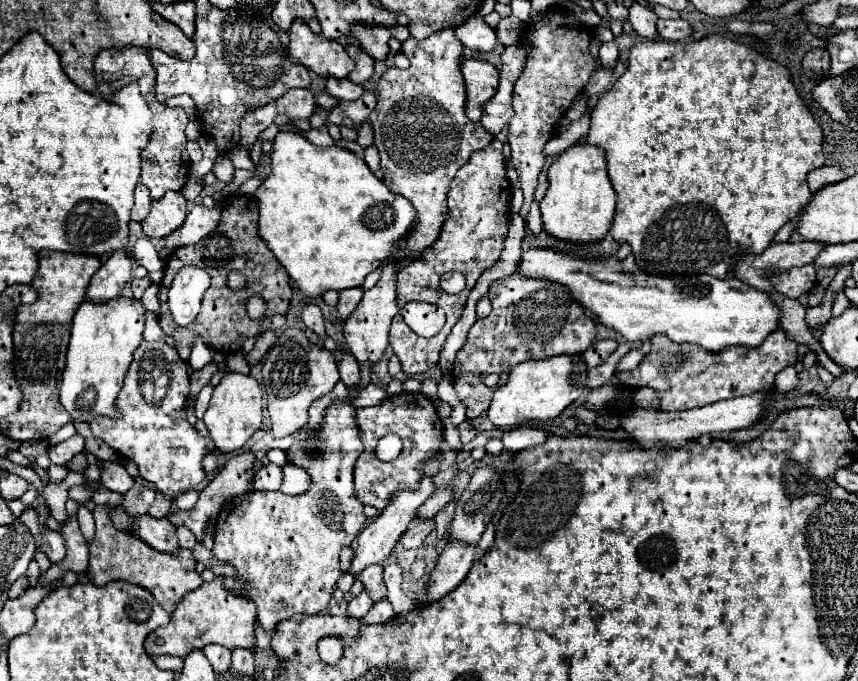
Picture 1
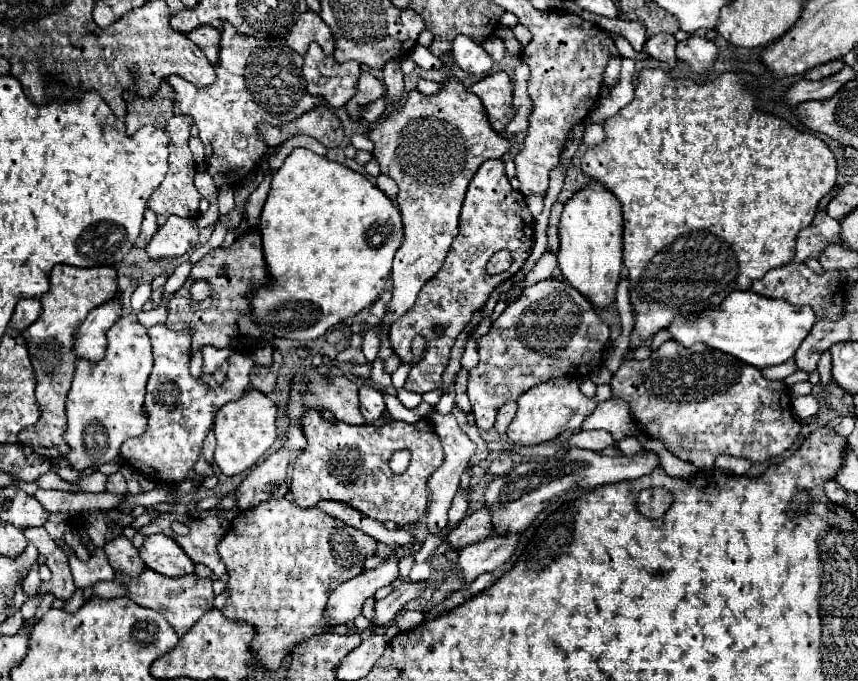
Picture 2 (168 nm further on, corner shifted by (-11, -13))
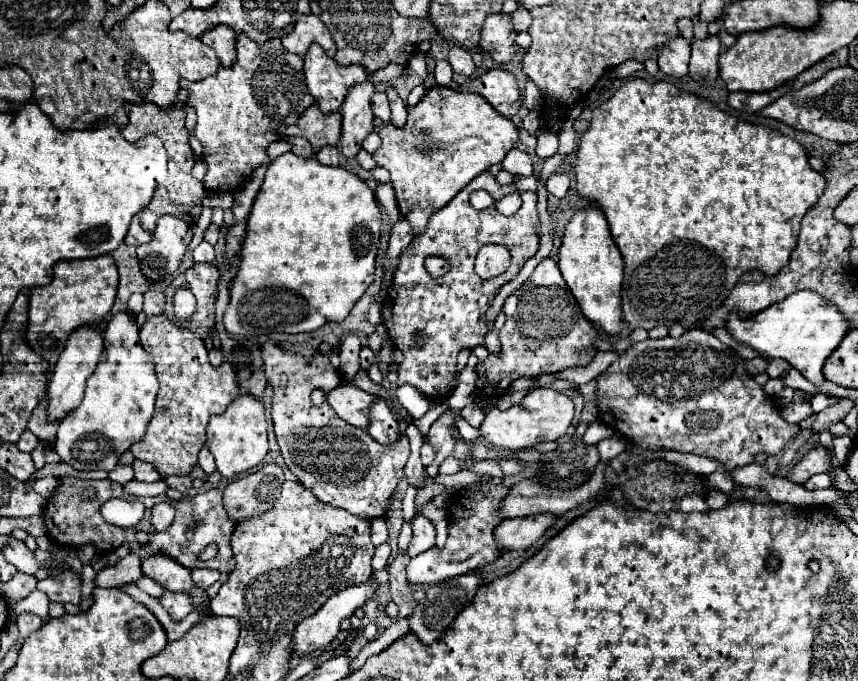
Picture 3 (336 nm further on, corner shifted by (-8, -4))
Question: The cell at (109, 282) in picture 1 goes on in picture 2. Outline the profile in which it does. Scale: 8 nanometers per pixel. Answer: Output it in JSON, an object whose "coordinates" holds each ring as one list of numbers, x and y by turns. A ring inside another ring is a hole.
{"coordinates":[[116,296,106,304,100,304,94,310,90,310,86,320,78,328,78,336,74,342,74,352,78,358,88,358,90,362,96,362,104,356,106,332,122,316,122,306,124,304,120,296]]}

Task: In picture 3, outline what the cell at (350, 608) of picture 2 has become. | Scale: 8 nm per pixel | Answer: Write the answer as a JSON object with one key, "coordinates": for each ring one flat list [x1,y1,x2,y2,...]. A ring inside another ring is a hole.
{"coordinates":[[371,577,367,583,363,585,353,585,353,587,347,587,343,591,339,591,337,595,333,595,313,617,307,617,303,619,295,633,293,633,293,643,291,643,291,657,307,657,315,651,323,651,331,645,331,641,335,641,337,633,339,633,339,623,347,617,353,615,353,611,361,605,365,605,371,597,373,597,373,591,375,591,375,577]]}

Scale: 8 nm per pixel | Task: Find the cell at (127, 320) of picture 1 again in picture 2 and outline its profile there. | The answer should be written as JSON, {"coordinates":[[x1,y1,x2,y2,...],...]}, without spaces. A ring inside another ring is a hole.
{"coordinates":[[136,314,122,316,108,330,108,346,102,360,94,366,84,358,78,360,72,388,66,398,68,430,66,442,70,452,66,460,82,472,84,468,98,468,118,456,120,446,146,430,146,410,144,394,146,380,152,370,152,344,146,328,138,322]]}

